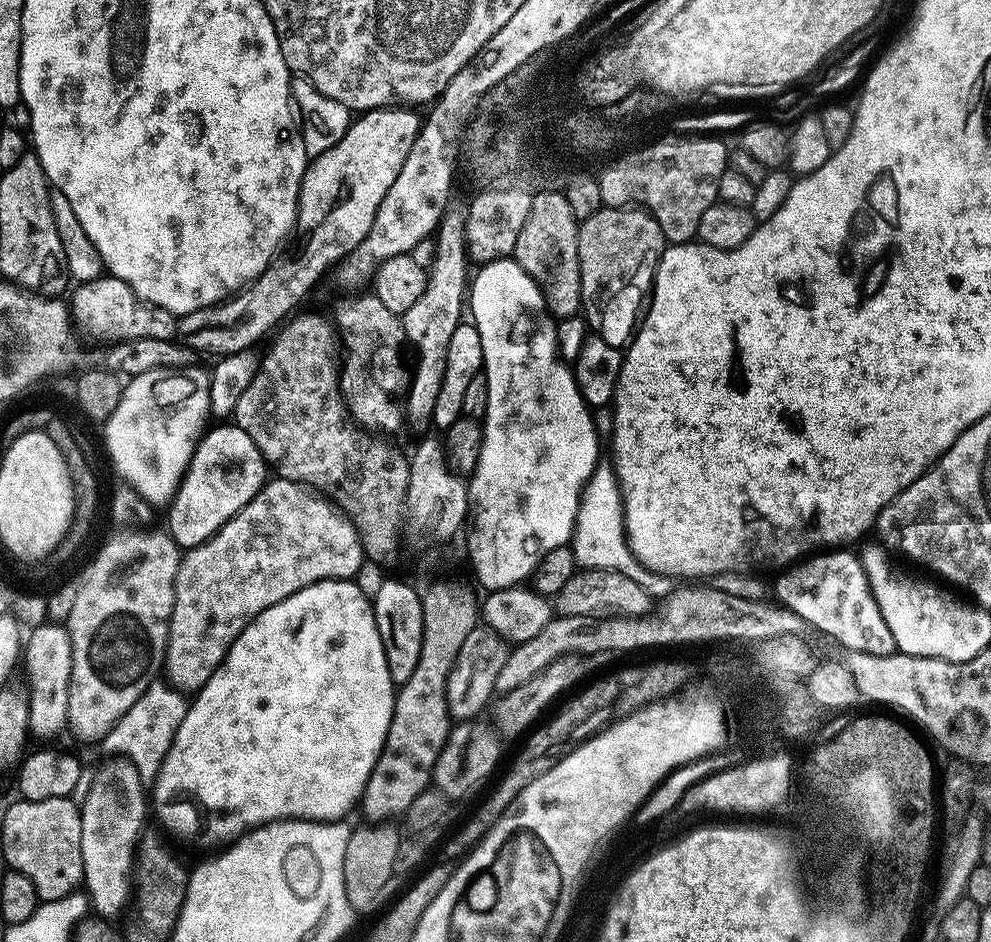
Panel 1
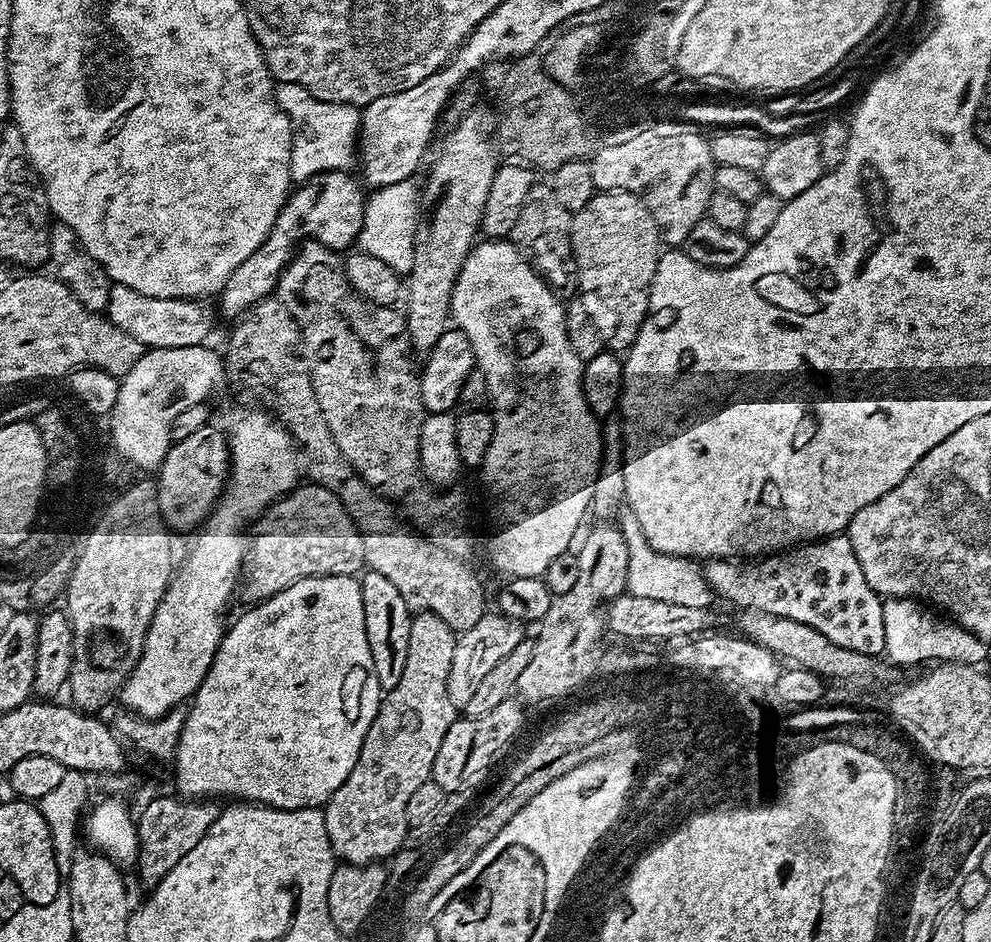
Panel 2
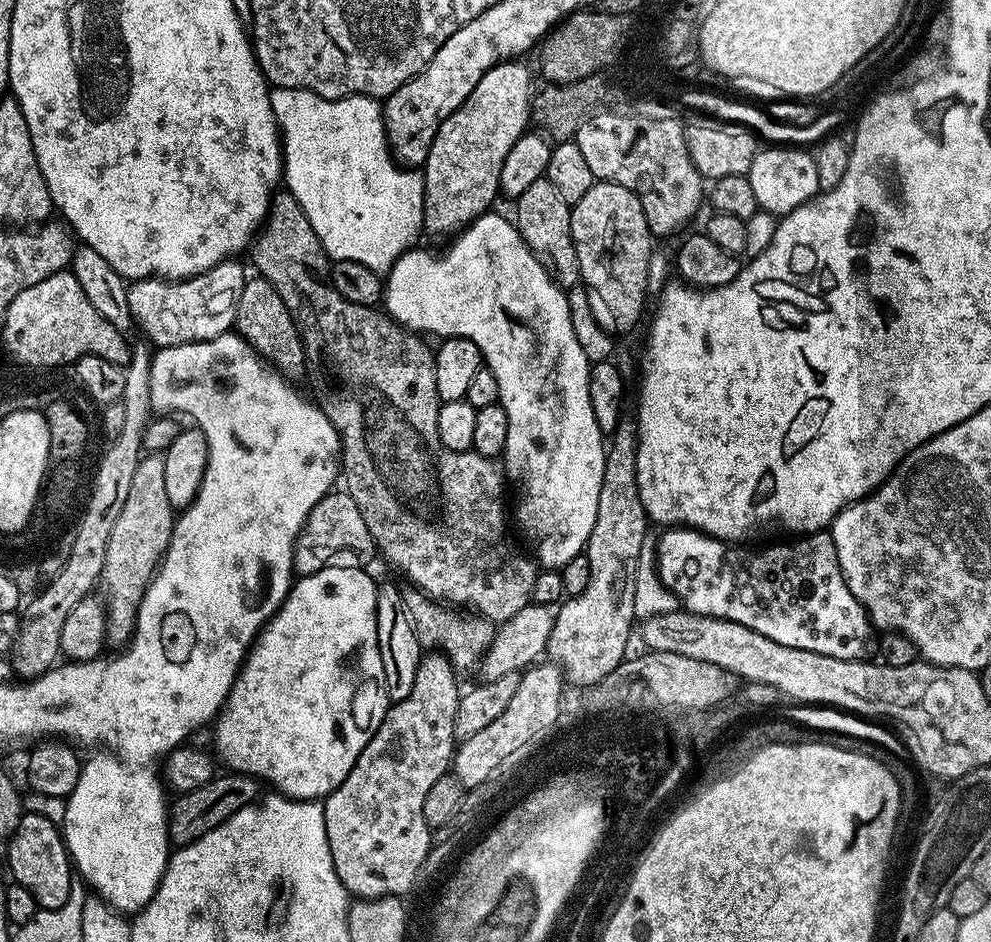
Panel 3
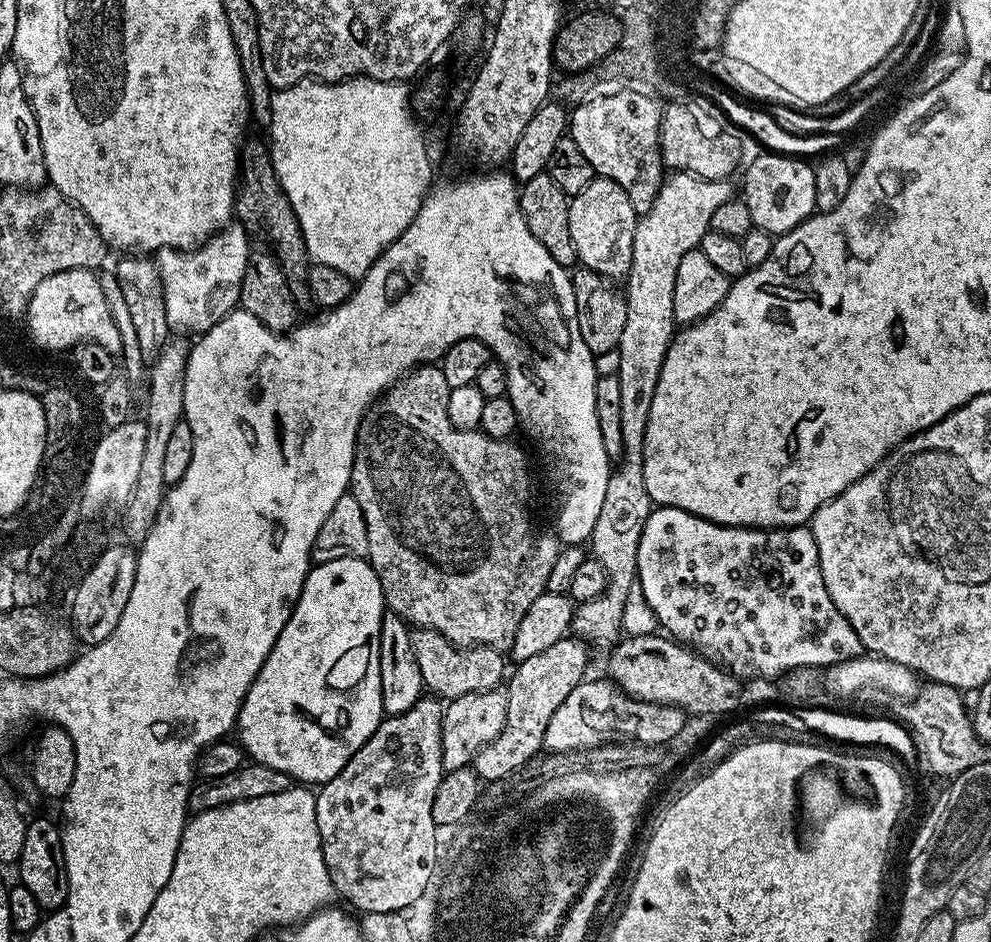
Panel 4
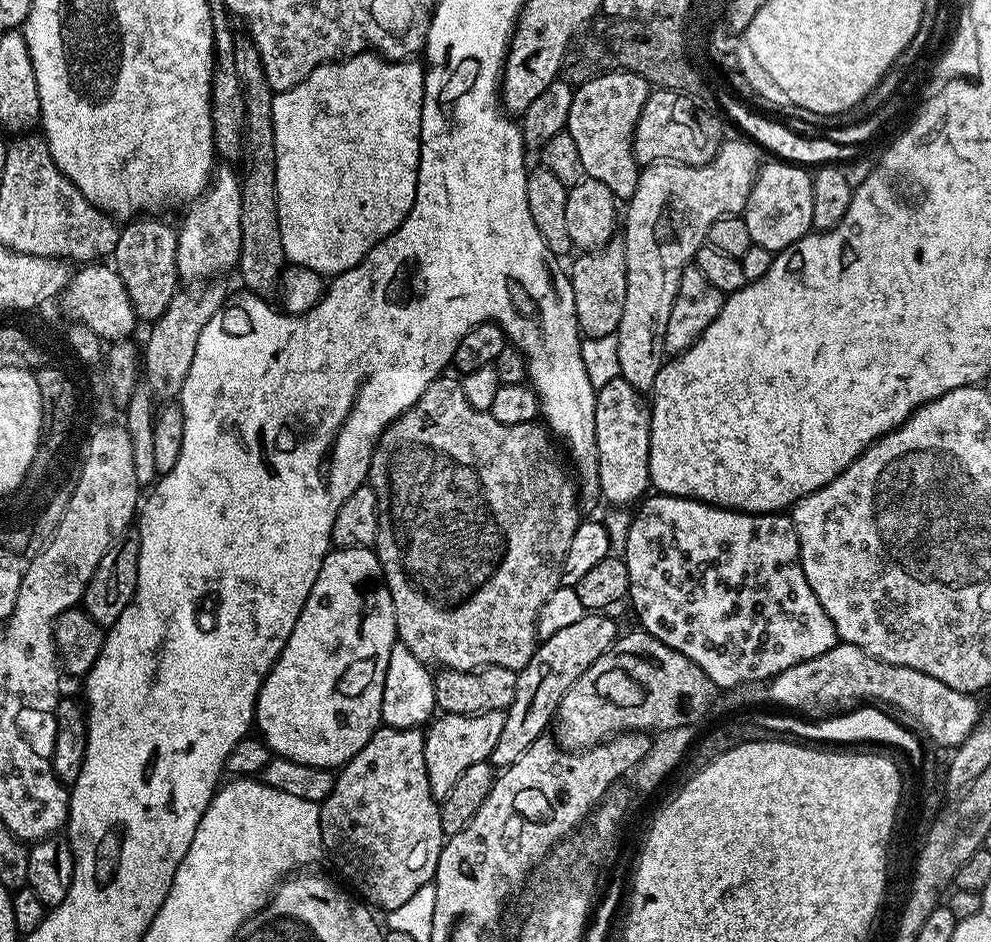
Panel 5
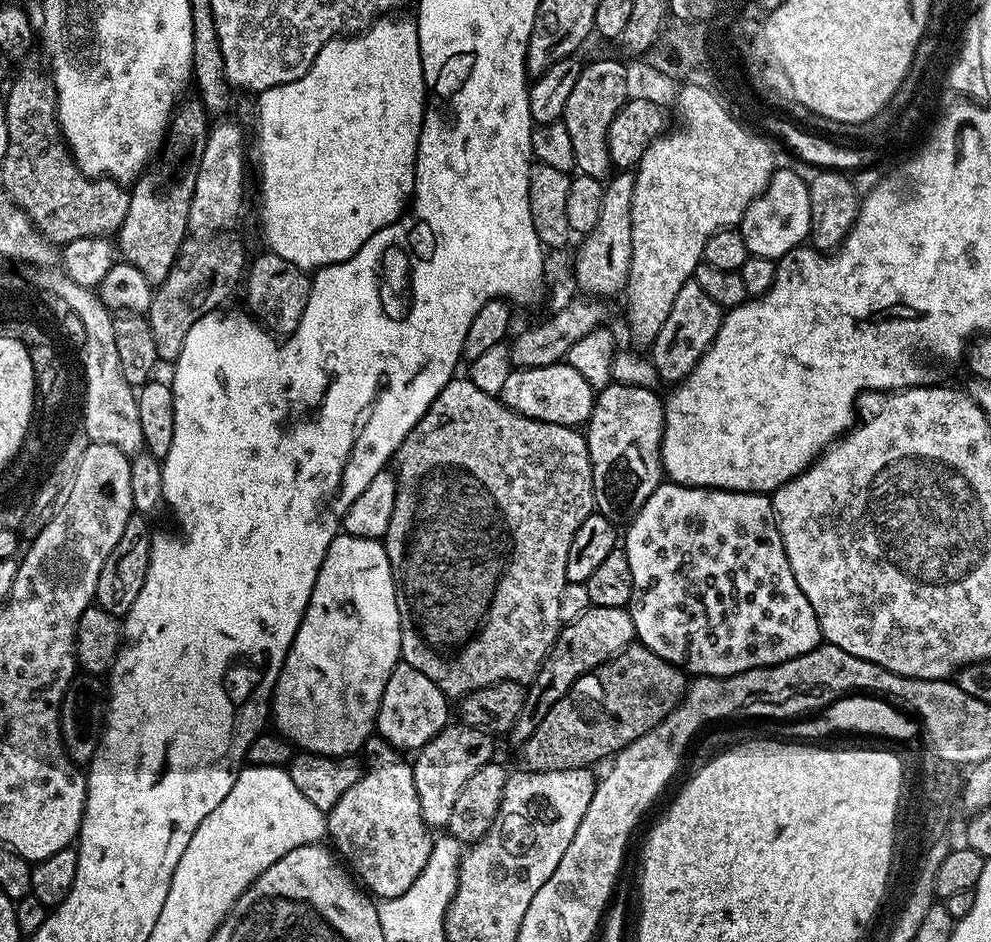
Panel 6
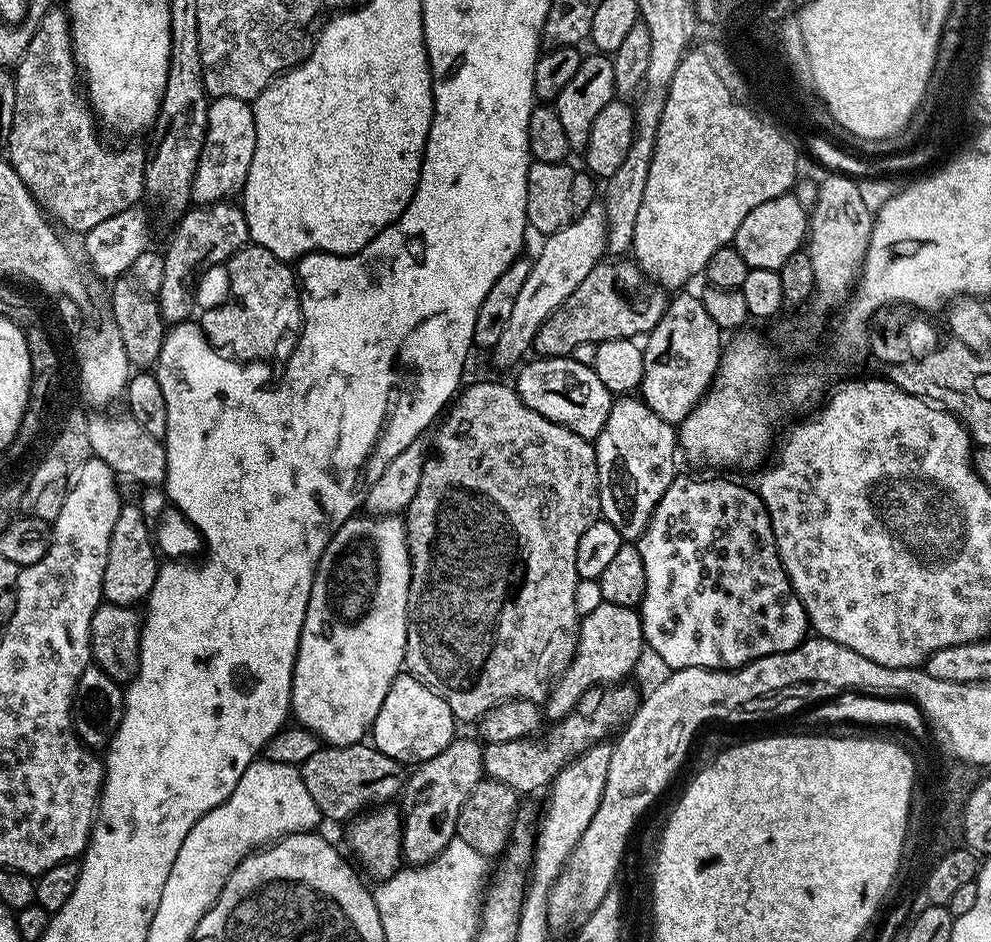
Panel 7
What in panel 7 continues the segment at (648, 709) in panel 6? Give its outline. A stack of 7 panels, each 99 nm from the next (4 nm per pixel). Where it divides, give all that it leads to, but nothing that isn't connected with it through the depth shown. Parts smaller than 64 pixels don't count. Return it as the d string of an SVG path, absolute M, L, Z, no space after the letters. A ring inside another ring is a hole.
M620 682L615 686L605 687L601 692L596 690L589 692L580 699L577 711L551 725L552 733L549 734L545 744L532 744L536 742L531 739L484 744L482 754L484 776L510 786L517 794L536 792L539 788L547 789L552 779L575 757L592 745L601 743L607 737L604 736L607 732L615 733L636 711L642 696L630 685L628 682Z

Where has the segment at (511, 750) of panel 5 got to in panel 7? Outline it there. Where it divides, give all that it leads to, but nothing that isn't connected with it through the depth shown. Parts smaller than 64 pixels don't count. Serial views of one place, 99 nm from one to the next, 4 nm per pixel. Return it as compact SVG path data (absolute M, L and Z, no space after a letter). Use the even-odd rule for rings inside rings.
M600 604L580 621L580 635L576 638L576 652L565 672L556 677L547 700L542 704L545 721L559 722L577 711L580 699L601 686L612 686L629 679L640 655L646 652L644 631L637 609L613 604Z

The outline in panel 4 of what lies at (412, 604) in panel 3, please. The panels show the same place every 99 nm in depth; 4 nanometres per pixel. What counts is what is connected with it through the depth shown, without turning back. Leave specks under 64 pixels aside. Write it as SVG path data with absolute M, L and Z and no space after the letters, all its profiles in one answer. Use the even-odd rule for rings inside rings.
M413 627L411 634L414 658L420 667L425 689L441 701L447 702L454 698L462 698L462 694L474 694L501 687L505 679L505 653L483 646L462 648L451 644L442 634L438 634L438 630L429 628Z

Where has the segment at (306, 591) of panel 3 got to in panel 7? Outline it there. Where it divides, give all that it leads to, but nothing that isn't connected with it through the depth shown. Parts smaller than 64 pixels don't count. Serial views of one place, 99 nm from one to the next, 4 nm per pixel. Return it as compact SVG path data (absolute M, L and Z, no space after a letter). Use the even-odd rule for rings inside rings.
M357 514L349 518L341 528L333 532L326 550L316 567L314 582L310 586L310 602L306 606L306 618L302 622L300 645L296 651L296 665L292 675L292 706L291 715L296 716L297 725L309 728L328 746L346 746L359 744L369 735L378 710L382 710L382 702L394 682L404 668L404 651L408 637L408 595L410 594L410 578L412 577L412 559L408 553L408 530L405 521L399 515L374 516Z

